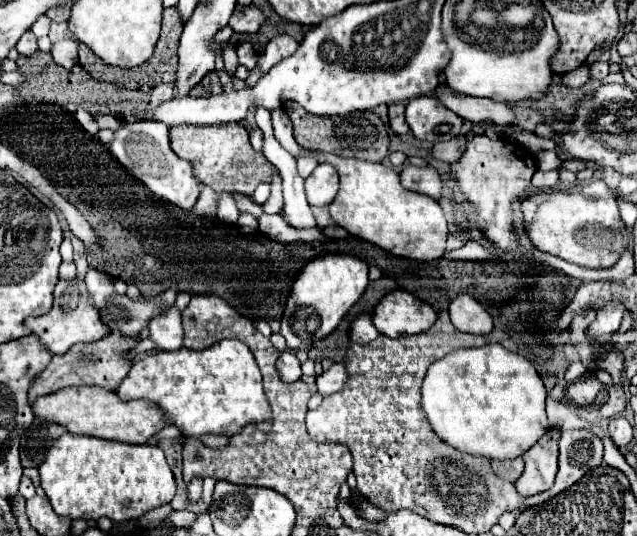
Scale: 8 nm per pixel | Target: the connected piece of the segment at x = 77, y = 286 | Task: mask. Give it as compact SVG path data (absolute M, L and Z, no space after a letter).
M79 278L59 280L53 294L53 308L43 316L27 318L25 326L31 328L31 332L37 334L53 354L65 354L65 350L69 350L77 342L95 342L109 334L109 326L101 322L101 316L97 316L97 308L89 298L87 286Z

